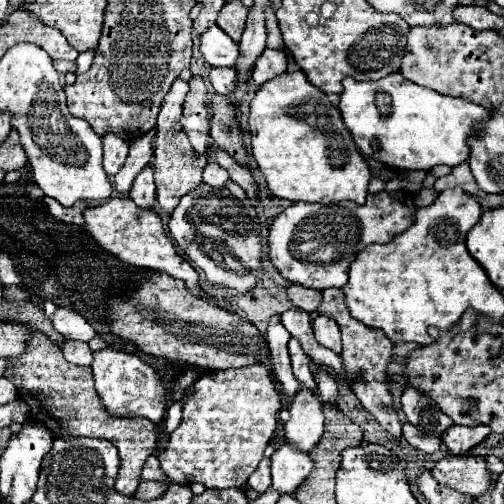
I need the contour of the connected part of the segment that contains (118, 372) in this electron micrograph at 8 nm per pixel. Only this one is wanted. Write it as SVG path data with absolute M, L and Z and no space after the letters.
M104 348L94 352L92 362L96 392L104 408L114 416L144 416L154 424L162 424L166 416L166 388L158 372L142 362L136 354L128 354L114 348Z

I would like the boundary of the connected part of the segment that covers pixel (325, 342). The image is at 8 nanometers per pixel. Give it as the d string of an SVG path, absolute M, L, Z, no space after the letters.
M328 316L314 318L314 336L322 346L326 346L326 348L334 350L336 354L340 354L340 350L342 350L340 328L332 318L328 318Z

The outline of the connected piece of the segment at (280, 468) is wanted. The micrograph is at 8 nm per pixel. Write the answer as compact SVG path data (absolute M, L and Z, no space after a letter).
M284 442L272 454L272 488L280 494L294 494L296 488L314 470L314 460L308 452L298 450L294 444Z

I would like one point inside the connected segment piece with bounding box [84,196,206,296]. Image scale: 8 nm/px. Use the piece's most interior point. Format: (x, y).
(136, 236)

